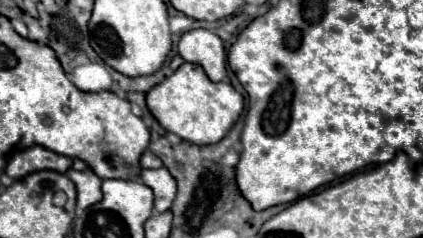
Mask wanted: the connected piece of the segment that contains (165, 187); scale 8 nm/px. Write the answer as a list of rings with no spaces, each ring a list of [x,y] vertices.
[[[142,169],[140,181],[154,191],[154,211],[164,213],[176,197],[176,181],[166,169]]]

